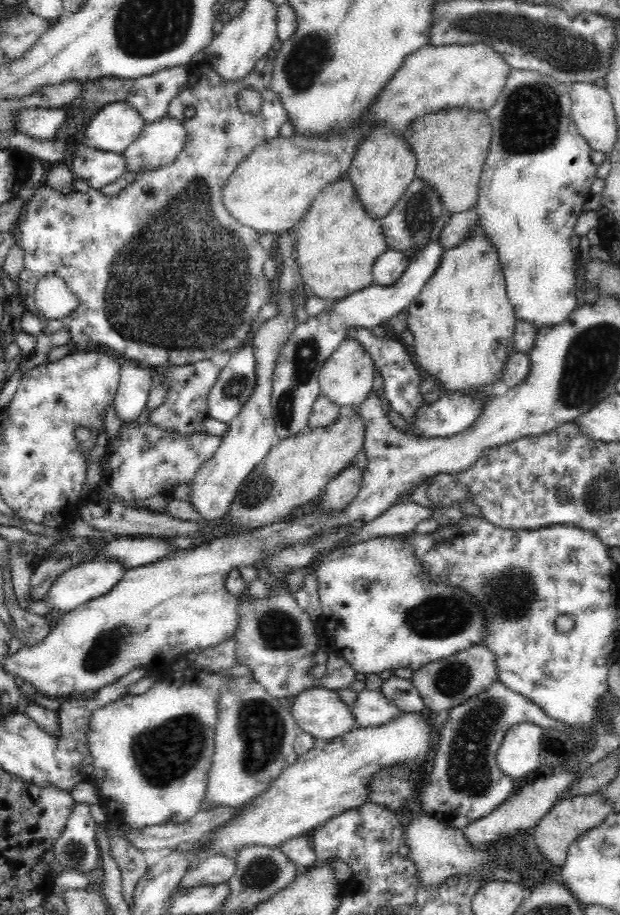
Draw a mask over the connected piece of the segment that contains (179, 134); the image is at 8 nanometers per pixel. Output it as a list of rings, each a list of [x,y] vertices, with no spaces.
[[[164,117],[146,124],[140,136],[122,152],[127,172],[138,172],[138,177],[148,171],[172,165],[184,150],[186,129],[180,121]]]

